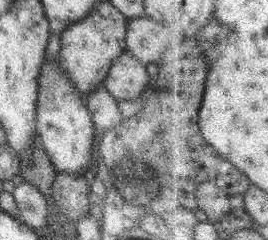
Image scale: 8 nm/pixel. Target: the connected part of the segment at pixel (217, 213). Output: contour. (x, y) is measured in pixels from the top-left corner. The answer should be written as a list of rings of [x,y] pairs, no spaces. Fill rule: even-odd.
[[[214,182],[198,185],[196,197],[201,216],[210,223],[220,222],[220,219],[231,211],[230,194]]]

